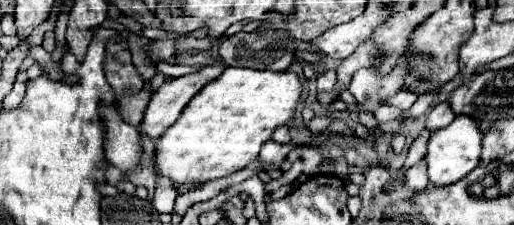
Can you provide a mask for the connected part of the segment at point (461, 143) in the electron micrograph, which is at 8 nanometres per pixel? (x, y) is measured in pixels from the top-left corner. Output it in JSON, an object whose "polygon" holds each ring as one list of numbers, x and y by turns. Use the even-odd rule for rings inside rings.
{"polygon":[[455,118,449,126,445,126,445,130,431,134,425,152,429,182,433,186,449,186,465,178,473,168,477,168,481,156,481,138,483,134,479,132,479,126,477,122,473,122,473,118]]}

